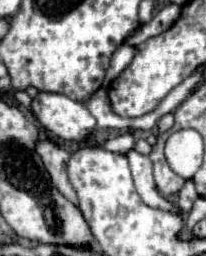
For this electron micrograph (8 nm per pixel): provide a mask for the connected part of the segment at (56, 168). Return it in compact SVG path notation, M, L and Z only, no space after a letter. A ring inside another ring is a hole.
M39 140L37 144L37 152L55 184L55 188L69 200L73 202L75 206L79 204L77 202L77 196L75 196L75 190L71 186L71 182L67 180L67 160L69 160L69 154L63 150L63 148L55 148L49 140Z

